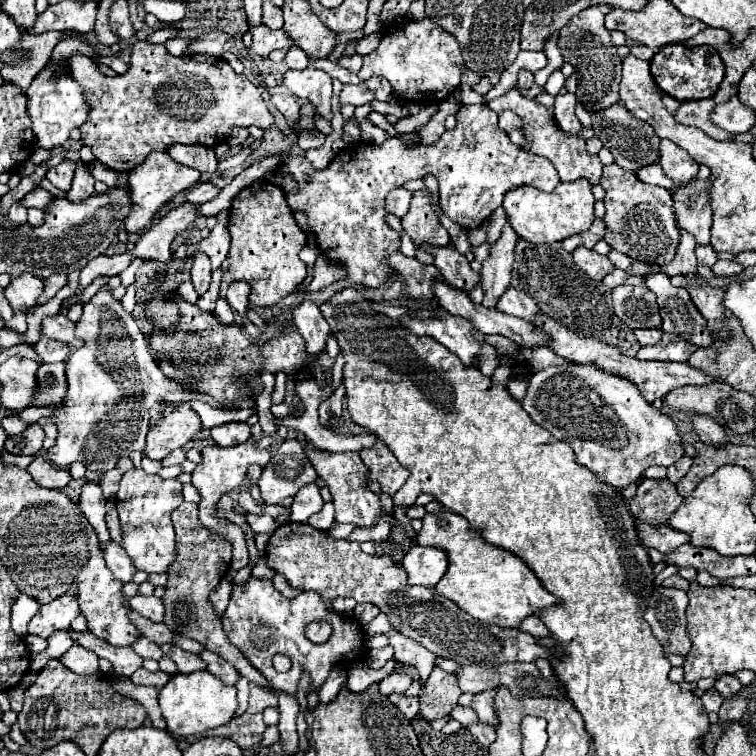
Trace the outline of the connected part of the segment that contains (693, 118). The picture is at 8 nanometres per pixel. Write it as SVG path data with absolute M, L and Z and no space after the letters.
M694 100L694 102L682 102L680 110L676 112L676 122L684 124L684 126L696 126L700 130L704 130L708 136L716 138L716 140L732 140L734 136L728 134L726 130L718 128L712 120L710 120L710 112L714 112L714 100Z

